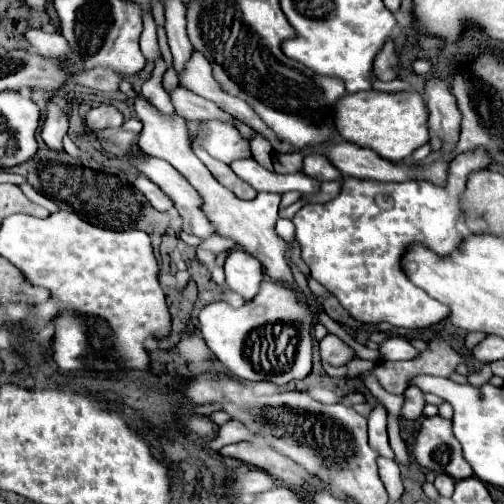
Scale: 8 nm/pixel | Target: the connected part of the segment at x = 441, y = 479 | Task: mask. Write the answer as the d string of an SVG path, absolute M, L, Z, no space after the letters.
M438 474L438 476L436 476L434 486L436 486L438 494L444 496L444 498L450 498L452 492L454 492L454 480L452 480L450 476L444 476L444 474Z

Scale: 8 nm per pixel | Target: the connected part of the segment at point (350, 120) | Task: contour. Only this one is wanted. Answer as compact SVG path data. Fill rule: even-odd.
M410 90L410 92L358 92L342 96L334 106L334 126L336 132L348 140L356 142L358 146L374 150L378 156L398 162L410 156L416 148L428 142L428 112L424 98Z

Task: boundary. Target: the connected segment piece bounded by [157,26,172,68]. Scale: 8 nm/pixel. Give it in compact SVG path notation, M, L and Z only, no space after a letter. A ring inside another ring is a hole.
M163 26L157 27L157 38L160 52L167 64L167 68L169 68L172 65L172 55L168 46L166 31Z

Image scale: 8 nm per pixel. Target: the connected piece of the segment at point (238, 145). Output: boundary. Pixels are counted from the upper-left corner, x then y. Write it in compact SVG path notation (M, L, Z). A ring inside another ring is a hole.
M204 122L206 124L206 134L204 134L204 148L206 152L224 162L230 164L240 158L250 158L250 146L244 138L240 138L240 132L230 126L230 124L220 124L220 122Z

